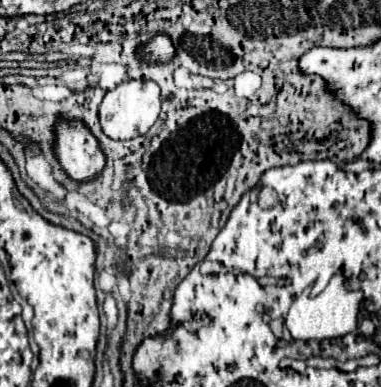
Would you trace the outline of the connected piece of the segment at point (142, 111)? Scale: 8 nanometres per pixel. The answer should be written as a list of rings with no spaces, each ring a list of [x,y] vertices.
[[[125,81],[119,85],[119,91],[107,91],[103,103],[99,107],[99,119],[103,131],[111,139],[133,139],[149,131],[149,127],[157,121],[161,111],[161,95],[159,85],[153,81]]]

